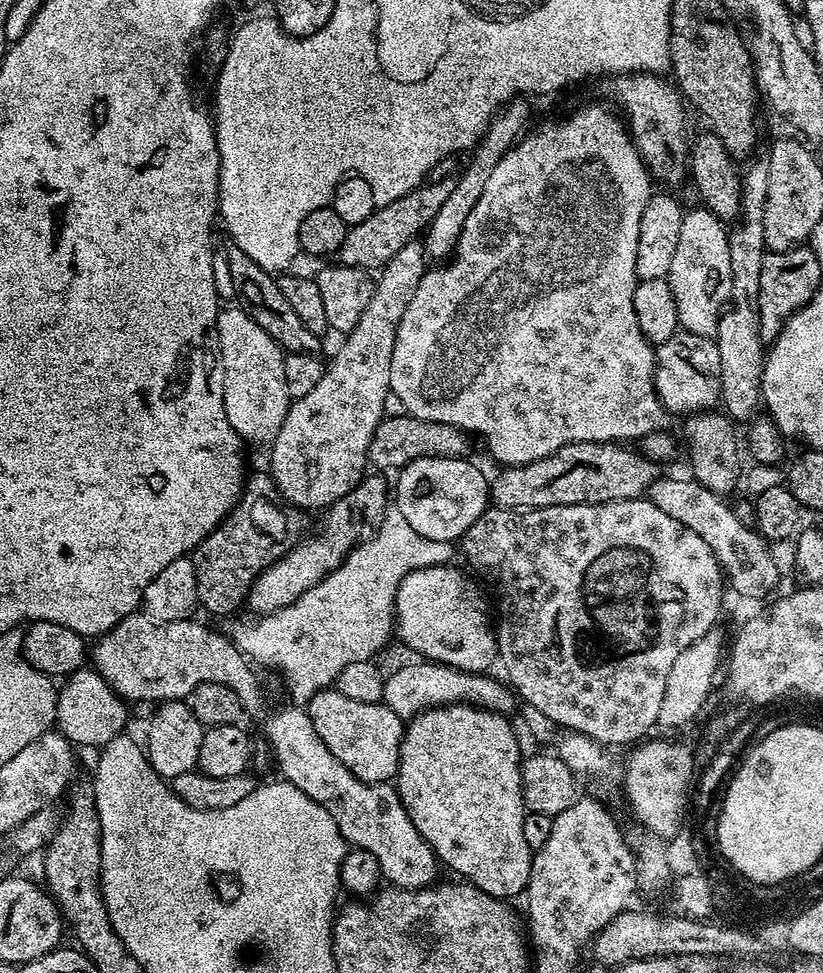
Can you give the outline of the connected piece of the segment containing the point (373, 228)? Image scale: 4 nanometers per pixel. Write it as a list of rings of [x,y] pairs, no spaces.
[[[436,178],[410,190],[410,194],[398,198],[398,202],[377,208],[370,214],[370,218],[366,218],[366,222],[358,222],[349,227],[346,242],[342,242],[336,251],[335,259],[346,266],[365,270],[383,268],[386,262],[390,262],[390,258],[394,258],[394,254],[398,254],[398,250],[402,250],[402,246],[413,243],[434,222],[434,218],[438,218],[438,210],[442,210],[442,205],[446,203],[446,198],[450,198],[455,185],[455,179]]]

